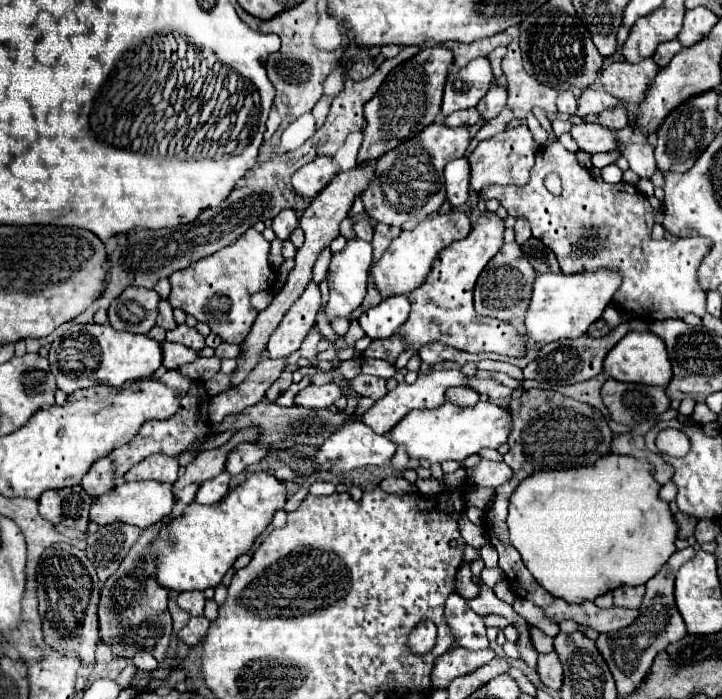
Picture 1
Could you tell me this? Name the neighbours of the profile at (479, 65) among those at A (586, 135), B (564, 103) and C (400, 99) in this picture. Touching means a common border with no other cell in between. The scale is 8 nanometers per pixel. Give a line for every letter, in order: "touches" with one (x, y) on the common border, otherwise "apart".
A: apart
B: apart
C: touches (443, 91)

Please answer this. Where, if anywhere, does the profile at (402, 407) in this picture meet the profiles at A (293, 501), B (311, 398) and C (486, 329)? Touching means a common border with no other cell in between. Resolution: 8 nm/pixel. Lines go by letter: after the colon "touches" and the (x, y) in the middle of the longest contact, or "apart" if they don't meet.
A: apart
B: apart
C: apart

